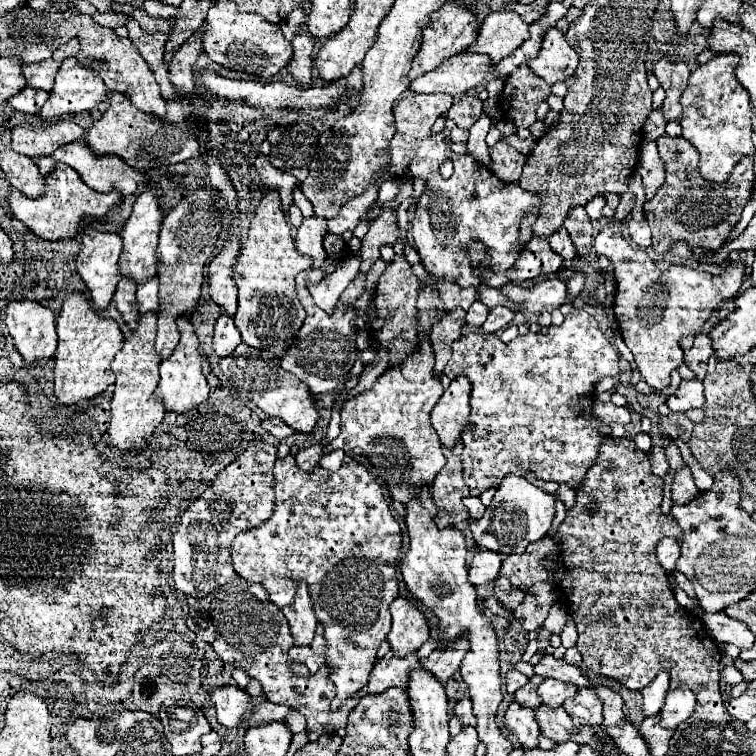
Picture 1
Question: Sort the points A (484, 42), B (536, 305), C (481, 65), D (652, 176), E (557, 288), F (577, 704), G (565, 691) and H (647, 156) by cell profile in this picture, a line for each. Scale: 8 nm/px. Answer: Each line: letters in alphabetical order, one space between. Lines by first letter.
A
B E
C
D H
F
G

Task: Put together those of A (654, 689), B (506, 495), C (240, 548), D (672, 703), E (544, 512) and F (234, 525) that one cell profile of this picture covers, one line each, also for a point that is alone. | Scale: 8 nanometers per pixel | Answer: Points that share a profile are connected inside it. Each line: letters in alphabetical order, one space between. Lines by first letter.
A
B E
C
D
F

